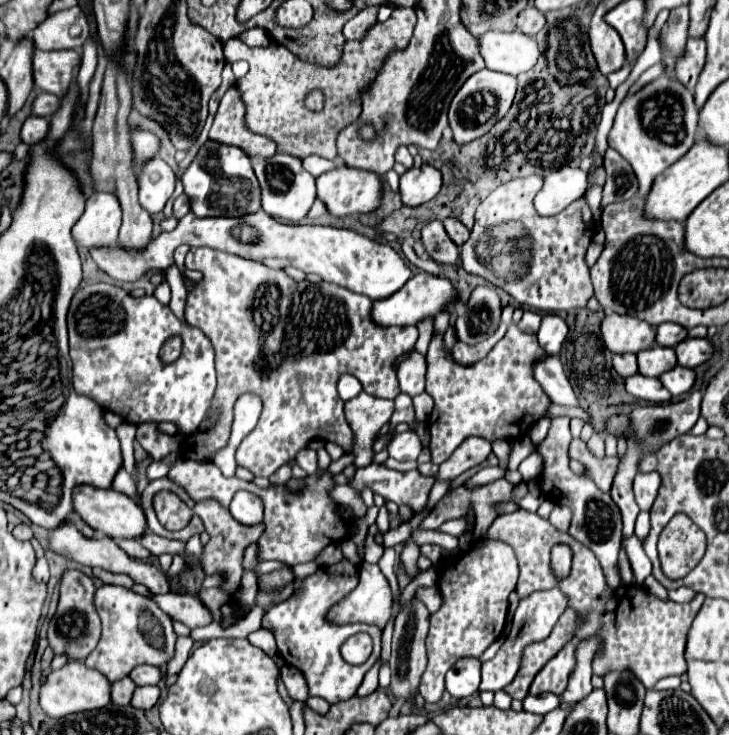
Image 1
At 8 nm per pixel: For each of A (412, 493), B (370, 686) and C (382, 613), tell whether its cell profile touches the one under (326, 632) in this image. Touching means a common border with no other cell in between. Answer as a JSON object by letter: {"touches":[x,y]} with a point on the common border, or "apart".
{"A":"apart","B":{"touches":[363,678]},"C":{"touches":[354,622]}}

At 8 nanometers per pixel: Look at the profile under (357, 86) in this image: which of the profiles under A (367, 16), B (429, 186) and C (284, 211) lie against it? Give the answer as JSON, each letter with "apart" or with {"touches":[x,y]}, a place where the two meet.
{"A":{"touches":[363,35]},"B":"apart","C":{"touches":[289,154]}}

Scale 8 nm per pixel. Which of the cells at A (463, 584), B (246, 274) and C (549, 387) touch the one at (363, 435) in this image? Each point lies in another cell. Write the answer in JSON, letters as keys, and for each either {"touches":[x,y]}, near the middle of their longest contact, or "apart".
{"A":"apart","B":{"touches":[350,426]},"C":"apart"}

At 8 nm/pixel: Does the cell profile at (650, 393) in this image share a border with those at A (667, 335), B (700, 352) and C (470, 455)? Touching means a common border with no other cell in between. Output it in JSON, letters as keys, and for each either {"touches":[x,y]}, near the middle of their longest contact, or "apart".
{"A":"apart","B":"apart","C":"apart"}

